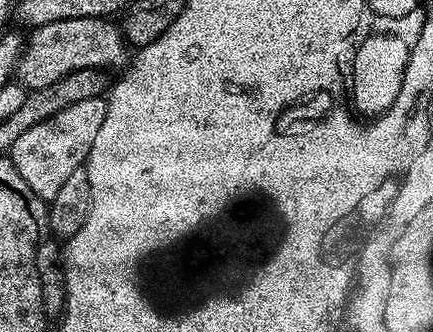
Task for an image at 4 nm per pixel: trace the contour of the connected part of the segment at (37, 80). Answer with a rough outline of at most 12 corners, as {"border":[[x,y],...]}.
{"border":[[109,17],[32,28],[16,78],[29,91],[75,69],[124,68]]}

